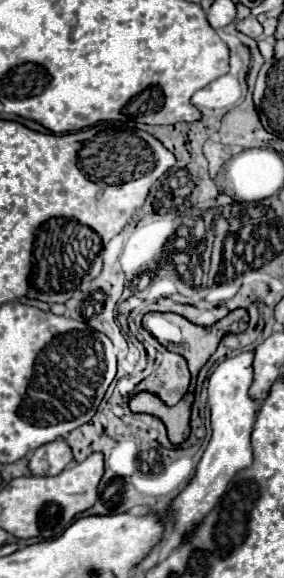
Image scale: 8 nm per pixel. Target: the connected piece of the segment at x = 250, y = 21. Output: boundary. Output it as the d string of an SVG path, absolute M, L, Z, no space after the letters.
M254 16L238 20L236 22L236 30L242 32L242 34L246 34L246 36L250 36L250 38L258 38L262 34L262 26L260 26L260 22Z

